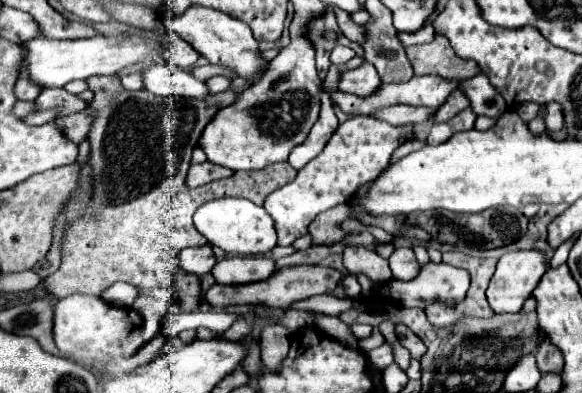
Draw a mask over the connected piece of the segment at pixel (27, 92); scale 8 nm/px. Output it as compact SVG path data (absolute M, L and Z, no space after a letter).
M24 69L20 73L20 77L18 77L18 83L16 83L16 95L18 95L18 99L20 101L34 101L36 95L40 95L40 91L42 91L42 87L38 83L30 81L30 77L28 77L28 73Z

